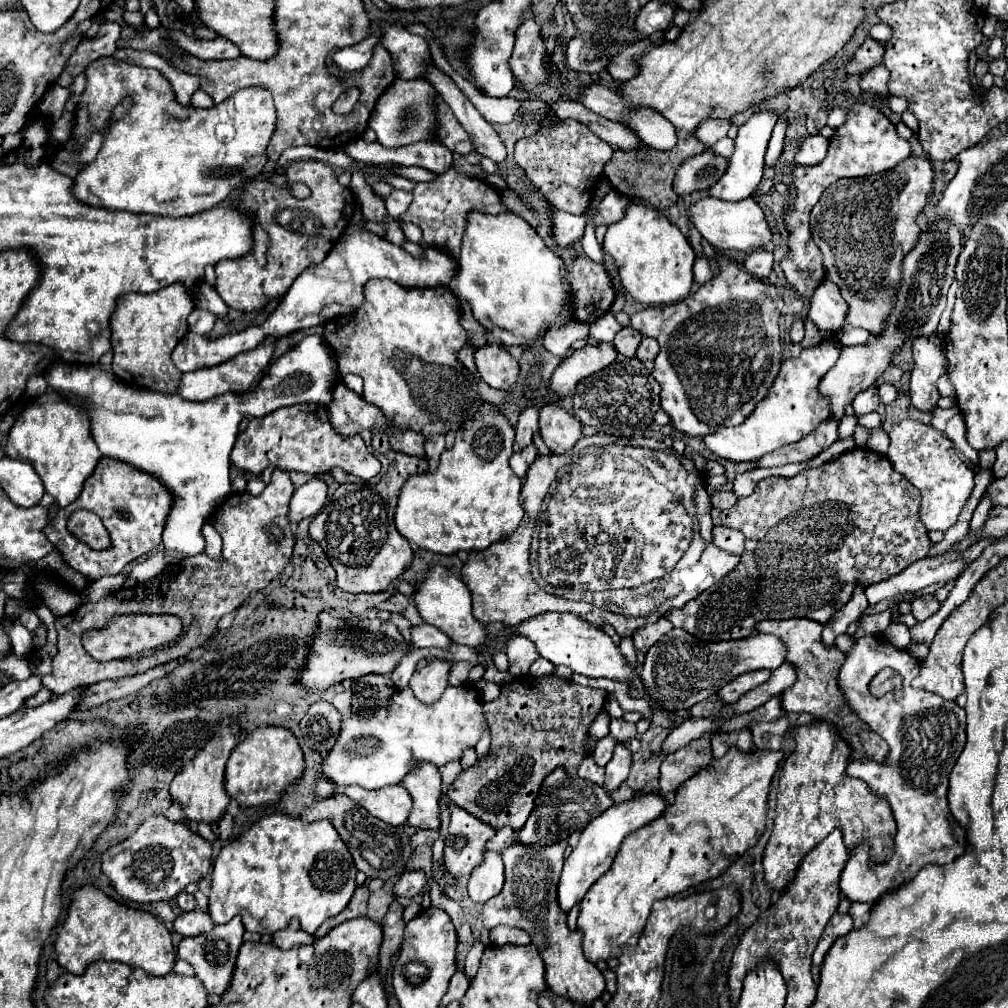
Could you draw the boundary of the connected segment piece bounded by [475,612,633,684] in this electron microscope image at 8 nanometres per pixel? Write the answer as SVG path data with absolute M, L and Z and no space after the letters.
M545 612L545 614L533 616L533 618L517 624L515 628L511 628L511 632L509 632L509 628L505 628L501 632L489 634L487 636L487 644L481 644L479 648L475 648L475 652L477 654L485 652L493 644L505 642L507 638L517 636L517 634L533 640L541 658L549 660L555 666L567 666L567 668L571 668L577 674L583 674L583 676L589 676L589 678L621 680L625 684L629 684L629 680L633 676L633 670L627 666L623 654L619 652L619 646L615 646L613 640L601 628L595 628L595 626L587 624L585 620L581 620L579 616L573 616L573 614L567 614L567 612L563 612L563 614Z

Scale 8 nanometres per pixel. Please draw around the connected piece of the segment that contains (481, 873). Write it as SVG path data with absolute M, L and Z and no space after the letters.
M483 852L483 864L473 868L469 878L469 898L475 904L485 904L503 888L503 860L497 852Z

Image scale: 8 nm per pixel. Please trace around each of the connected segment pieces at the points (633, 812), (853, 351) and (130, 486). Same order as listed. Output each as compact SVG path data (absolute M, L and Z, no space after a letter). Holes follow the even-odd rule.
M637 792L633 798L629 798L621 804L613 804L601 816L591 820L587 824L587 828L583 828L577 848L565 860L561 882L559 882L559 904L565 912L569 912L577 902L581 902L585 892L593 886L593 882L599 880L611 868L613 858L617 856L619 846L625 840L625 836L635 832L637 828L653 822L655 818L659 818L663 814L665 806L667 806L667 802L657 792Z
M939 224L939 228L931 228L931 232L921 232L919 234L919 240L915 244L915 248L911 248L911 252L907 252L907 256L903 258L903 278L899 282L899 288L897 288L897 296L895 296L895 308L891 308L891 316L887 316L887 324L883 328L883 336L877 336L877 338L869 338L865 344L859 344L859 346L847 346L841 350L841 356L839 360L835 362L835 366L823 376L821 384L819 384L819 390L823 396L829 396L831 398L831 410L833 410L833 418L841 418L845 414L845 408L847 404L853 402L853 398L863 392L863 388L869 388L891 364L893 356L901 350L903 342L907 338L913 338L913 336L931 336L935 330L937 330L937 324L939 324L939 316L945 308L945 296L947 296L947 290L955 278L955 262L957 262L957 256L963 248L963 232L959 232L957 228L951 228L951 224Z
M103 456L95 466L93 474L87 478L79 498L69 506L51 512L51 526L45 528L45 536L61 552L63 560L73 570L81 572L83 576L89 576L91 580L99 580L101 576L123 572L123 568L131 560L155 548L161 542L163 524L169 510L171 510L171 494L157 478L147 476L145 472L121 460ZM75 510L91 510L103 520L103 526L111 534L111 542L113 542L109 550L93 550L87 544L79 542L79 538L75 538L67 530L67 518Z

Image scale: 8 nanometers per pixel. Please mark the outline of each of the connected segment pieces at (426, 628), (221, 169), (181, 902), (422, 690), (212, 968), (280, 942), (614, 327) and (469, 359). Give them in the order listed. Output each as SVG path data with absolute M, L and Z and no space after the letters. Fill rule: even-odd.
M419 624L419 626L411 626L411 644L415 644L417 648L449 648L451 640L437 630L431 624Z
M111 56L99 58L91 62L85 70L85 90L81 94L81 104L75 110L73 124L73 146L79 150L81 142L95 132L103 134L101 152L93 162L85 164L79 174L73 178L71 192L79 202L89 204L93 208L105 210L127 210L131 214L153 214L153 216L193 216L197 212L215 208L221 200L229 196L233 188L261 174L267 164L267 144L273 136L277 112L273 106L271 92L261 86L241 88L233 92L221 104L213 108L196 108L187 120L175 120L165 112L163 104L177 104L175 94L167 78L155 68L141 68ZM123 98L131 98L133 106L127 116L119 120L111 120L111 110L123 102Z
M181 892L175 900L177 900L177 906L181 908L181 912L187 912L187 910L195 910L197 908L197 902L195 902L195 896L193 894Z
M437 658L437 660L429 662L427 666L423 666L421 670L415 670L409 686L423 704L437 702L441 692L445 692L445 688L449 686L451 666L453 666L451 660Z
M235 916L231 922L227 922L223 926L215 926L207 934L199 934L195 938L193 936L183 938L181 944L177 946L177 956L187 960L193 966L195 976L201 980L203 988L209 994L223 994L227 990L227 984L231 982L233 968L235 968L235 958L237 958L239 946L243 942L243 932L245 932L243 922L239 920L239 916Z
M291 918L287 928L279 930L273 934L273 944L281 950L289 950L293 946L310 945L315 942L315 936L308 934L305 930L301 930L299 926L299 920L297 918Z
M607 312L605 316L601 316L599 320L595 320L591 324L591 332L589 336L593 336L597 342L613 342L615 334L621 330L621 326L615 322L613 314Z
M463 346L463 348L457 352L457 360L459 360L467 370L471 370L473 374L477 374L477 370L475 370L475 362L473 362L473 352L475 352L475 348L471 348L471 346Z

